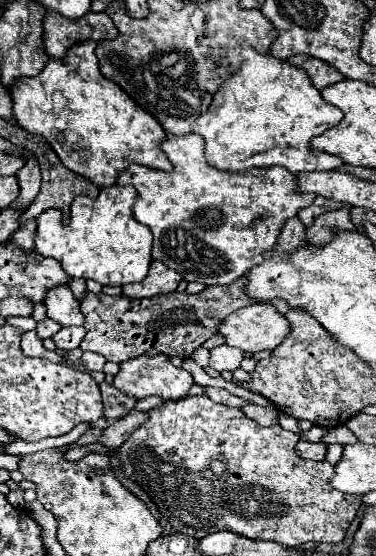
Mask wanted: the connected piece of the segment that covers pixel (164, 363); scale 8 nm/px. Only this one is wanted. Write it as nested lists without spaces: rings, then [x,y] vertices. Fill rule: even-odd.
[[[159,353],[155,357],[141,355],[141,357],[135,357],[135,359],[129,359],[129,361],[121,363],[113,385],[119,391],[123,391],[123,393],[127,393],[129,397],[135,397],[135,399],[143,399],[143,397],[149,397],[149,395],[159,395],[163,399],[177,401],[177,399],[183,399],[187,395],[189,387],[193,385],[193,377],[185,369],[173,367],[169,357]]]

